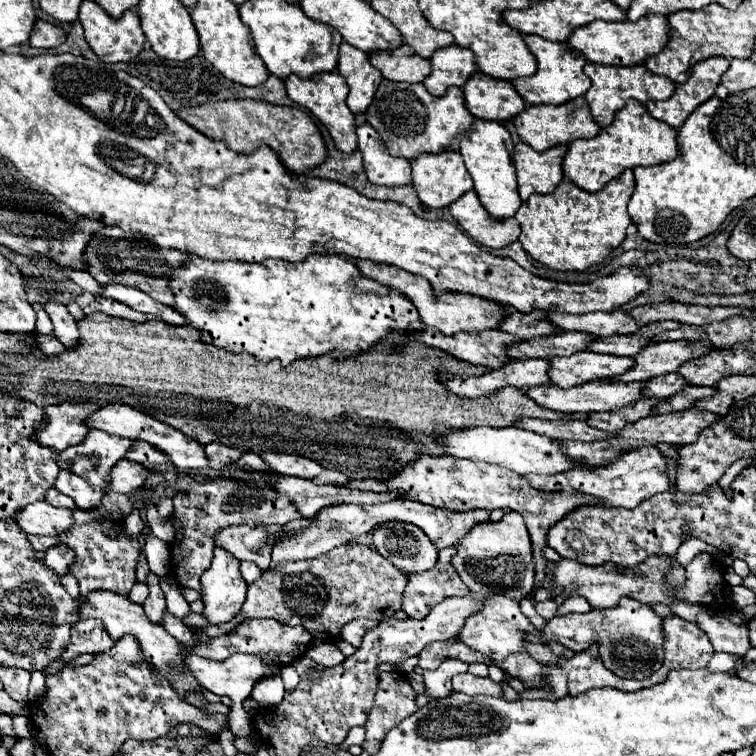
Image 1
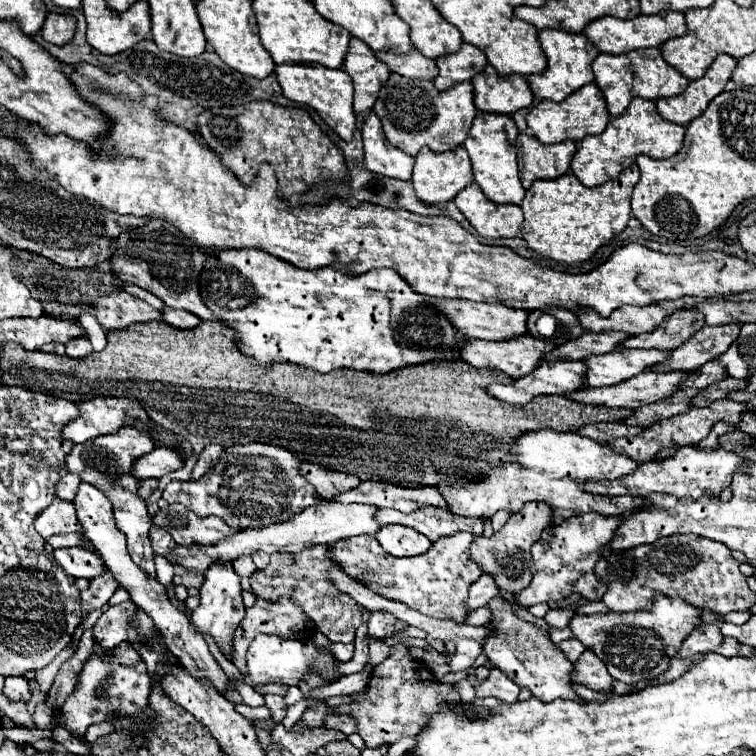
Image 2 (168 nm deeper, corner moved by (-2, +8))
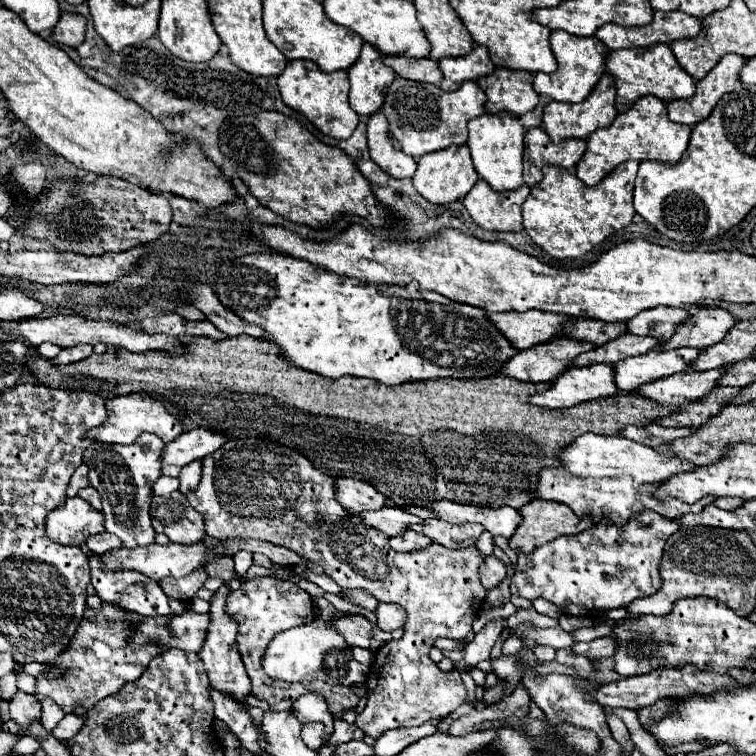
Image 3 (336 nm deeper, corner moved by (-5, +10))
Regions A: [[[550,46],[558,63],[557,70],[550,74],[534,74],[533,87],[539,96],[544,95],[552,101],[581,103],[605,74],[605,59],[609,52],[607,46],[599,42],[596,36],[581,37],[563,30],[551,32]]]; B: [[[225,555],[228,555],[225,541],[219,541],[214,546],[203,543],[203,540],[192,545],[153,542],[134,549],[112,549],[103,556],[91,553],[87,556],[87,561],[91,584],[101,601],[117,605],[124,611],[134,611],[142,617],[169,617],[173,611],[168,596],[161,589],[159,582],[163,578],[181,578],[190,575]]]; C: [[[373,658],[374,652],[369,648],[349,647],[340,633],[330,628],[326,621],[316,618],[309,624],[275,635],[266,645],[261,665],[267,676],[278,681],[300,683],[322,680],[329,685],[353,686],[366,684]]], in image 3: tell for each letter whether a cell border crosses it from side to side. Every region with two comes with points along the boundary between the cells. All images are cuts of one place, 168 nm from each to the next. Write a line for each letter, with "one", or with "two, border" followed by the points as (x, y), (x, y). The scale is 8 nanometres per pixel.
A: one
B: two, border (102, 556), (101, 561), (106, 569), (136, 570), (158, 582)
C: two, border (352, 648), (350, 650), (351, 654), (359, 662), (369, 666)

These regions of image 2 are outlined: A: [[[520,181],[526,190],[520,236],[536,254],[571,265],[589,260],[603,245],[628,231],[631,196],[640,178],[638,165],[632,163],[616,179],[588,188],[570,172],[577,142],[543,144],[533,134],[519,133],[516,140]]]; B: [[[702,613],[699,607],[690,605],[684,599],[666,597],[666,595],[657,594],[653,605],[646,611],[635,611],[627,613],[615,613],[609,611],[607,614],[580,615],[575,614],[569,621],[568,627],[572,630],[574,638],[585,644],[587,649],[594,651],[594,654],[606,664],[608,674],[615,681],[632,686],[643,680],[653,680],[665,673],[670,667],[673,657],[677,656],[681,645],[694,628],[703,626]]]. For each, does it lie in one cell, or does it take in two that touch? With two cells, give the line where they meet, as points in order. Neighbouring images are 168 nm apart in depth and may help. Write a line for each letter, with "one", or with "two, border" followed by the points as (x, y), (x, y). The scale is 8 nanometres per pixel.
A: two, border (569, 171), (555, 178), (536, 179), (529, 189)
B: one

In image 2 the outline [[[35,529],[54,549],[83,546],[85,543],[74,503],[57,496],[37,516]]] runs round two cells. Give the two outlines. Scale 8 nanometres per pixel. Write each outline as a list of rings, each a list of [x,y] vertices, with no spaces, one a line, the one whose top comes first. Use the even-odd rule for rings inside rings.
[[[57,496],[51,505],[37,516],[37,519],[35,519],[35,529],[44,540],[48,540],[55,535],[71,532],[82,533],[82,526],[79,523],[74,503],[63,501]]]
[[[71,532],[61,535],[55,535],[47,540],[47,543],[54,548],[70,548],[74,546],[83,546],[83,534],[81,532]]]

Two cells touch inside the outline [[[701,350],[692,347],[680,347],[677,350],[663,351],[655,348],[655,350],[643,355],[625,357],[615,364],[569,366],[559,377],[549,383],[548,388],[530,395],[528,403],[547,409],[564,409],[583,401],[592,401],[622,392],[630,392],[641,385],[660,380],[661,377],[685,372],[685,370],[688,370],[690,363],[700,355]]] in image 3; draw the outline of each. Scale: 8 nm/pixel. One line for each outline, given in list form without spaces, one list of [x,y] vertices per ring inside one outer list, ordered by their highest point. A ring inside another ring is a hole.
[[[680,347],[677,350],[663,351],[658,348],[644,353],[625,357],[613,364],[613,376],[619,393],[630,392],[641,385],[660,380],[688,370],[690,363],[700,355],[702,349]]]
[[[613,364],[569,366],[542,392],[528,397],[528,403],[547,409],[564,409],[583,401],[602,399],[618,394]]]

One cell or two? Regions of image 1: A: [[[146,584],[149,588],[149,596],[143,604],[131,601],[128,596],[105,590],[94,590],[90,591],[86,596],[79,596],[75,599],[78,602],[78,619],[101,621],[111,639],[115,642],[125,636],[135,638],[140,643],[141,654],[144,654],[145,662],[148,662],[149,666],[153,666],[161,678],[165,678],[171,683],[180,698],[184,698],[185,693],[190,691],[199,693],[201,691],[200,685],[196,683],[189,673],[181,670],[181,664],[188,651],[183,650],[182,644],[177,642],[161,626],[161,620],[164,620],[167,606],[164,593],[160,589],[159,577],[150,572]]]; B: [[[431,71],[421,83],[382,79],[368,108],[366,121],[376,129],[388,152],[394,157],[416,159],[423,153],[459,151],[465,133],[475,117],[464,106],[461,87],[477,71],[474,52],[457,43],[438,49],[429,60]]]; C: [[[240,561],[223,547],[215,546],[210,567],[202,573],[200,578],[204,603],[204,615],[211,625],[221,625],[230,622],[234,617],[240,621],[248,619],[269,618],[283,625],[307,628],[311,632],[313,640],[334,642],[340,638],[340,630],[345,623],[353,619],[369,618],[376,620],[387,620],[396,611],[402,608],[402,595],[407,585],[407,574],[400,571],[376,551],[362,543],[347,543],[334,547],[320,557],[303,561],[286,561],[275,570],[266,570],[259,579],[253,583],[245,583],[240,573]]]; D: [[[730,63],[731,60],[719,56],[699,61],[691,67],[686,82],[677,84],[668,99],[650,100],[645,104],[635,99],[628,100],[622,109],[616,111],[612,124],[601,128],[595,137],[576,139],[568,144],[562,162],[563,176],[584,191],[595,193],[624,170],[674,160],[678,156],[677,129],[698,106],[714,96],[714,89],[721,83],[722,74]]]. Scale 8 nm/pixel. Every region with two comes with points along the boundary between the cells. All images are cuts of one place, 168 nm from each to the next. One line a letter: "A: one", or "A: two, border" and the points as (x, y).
A: two, border (143, 604), (142, 608), (146, 616), (153, 623), (160, 625)
B: two, border (423, 82), (423, 85), (436, 96), (440, 96), (453, 85), (460, 87)
C: two, border (248, 584), (244, 601), (235, 616)
D: two, border (645, 104), (645, 109), (654, 118), (676, 130)

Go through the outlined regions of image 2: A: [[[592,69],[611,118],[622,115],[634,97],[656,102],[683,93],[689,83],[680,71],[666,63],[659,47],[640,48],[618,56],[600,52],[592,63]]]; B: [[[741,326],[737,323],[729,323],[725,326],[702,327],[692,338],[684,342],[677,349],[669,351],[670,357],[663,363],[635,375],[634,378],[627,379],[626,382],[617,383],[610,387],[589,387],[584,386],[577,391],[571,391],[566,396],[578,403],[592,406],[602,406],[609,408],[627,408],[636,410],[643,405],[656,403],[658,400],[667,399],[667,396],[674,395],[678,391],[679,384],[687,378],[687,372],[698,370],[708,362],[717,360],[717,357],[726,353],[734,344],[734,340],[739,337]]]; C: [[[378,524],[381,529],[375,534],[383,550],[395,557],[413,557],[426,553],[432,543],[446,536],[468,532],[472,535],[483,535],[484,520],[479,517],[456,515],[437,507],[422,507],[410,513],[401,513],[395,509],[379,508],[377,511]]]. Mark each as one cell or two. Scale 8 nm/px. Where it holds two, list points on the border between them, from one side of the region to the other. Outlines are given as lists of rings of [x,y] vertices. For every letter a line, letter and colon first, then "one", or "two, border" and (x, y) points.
A: one
B: two, border (651, 370), (680, 370), (686, 372)
C: two, border (381, 527), (391, 523), (404, 524), (421, 532), (431, 543)

